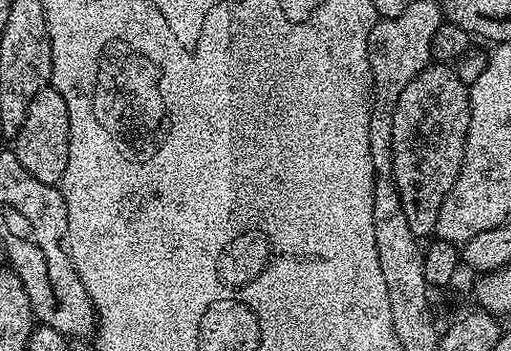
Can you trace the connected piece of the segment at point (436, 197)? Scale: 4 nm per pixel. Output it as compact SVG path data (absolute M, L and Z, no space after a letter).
M432 62L397 97L391 108L391 178L405 209L405 221L417 237L431 235L441 205L461 173L471 120L471 93L454 66Z

